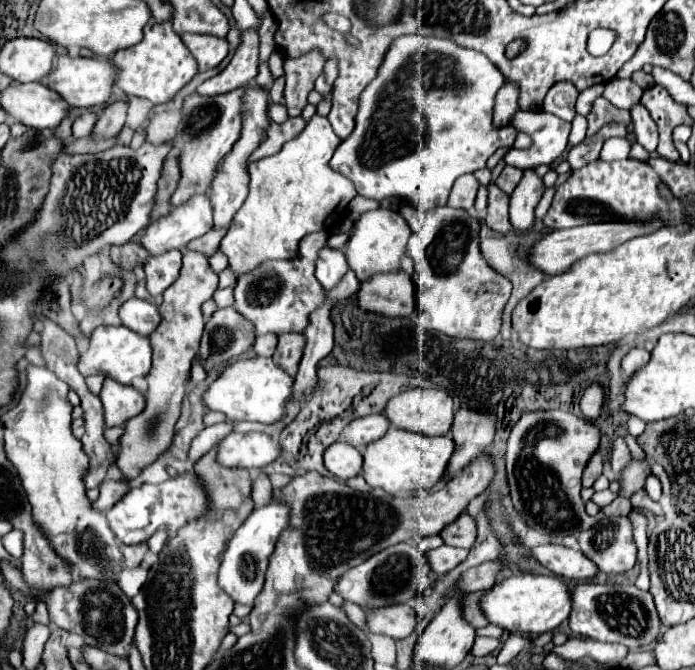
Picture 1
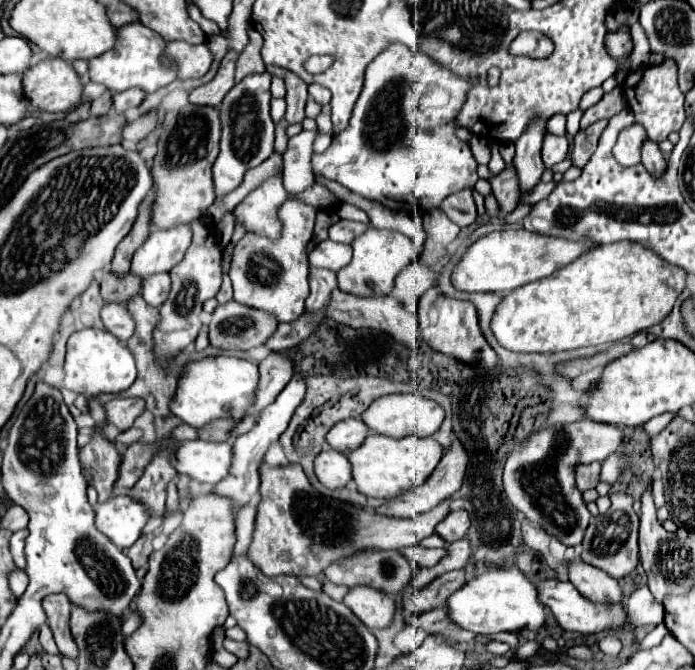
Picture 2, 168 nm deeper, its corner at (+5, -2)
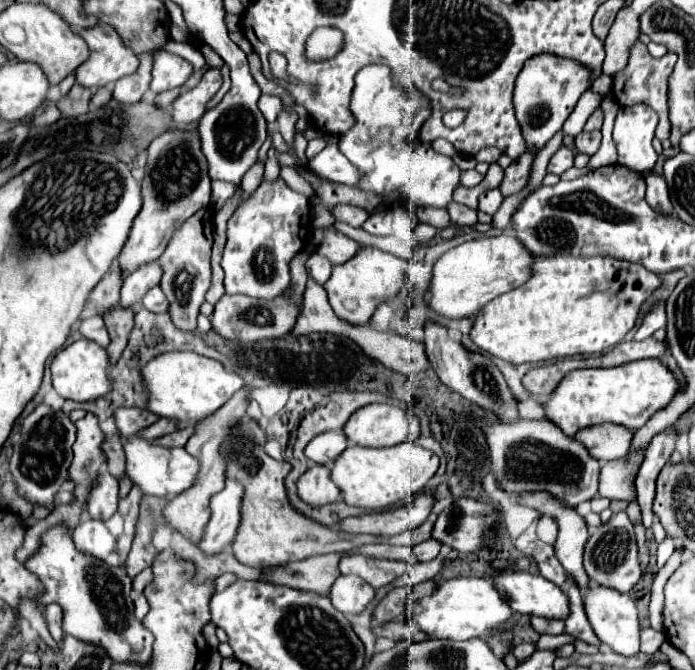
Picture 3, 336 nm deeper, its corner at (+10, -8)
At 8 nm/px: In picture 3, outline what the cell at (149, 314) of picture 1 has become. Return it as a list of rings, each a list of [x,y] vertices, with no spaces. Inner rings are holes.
[[[102,317],[84,319],[84,321],[80,323],[80,333],[82,333],[86,339],[92,339],[92,341],[96,341],[96,343],[102,345],[102,347],[106,347],[106,345],[110,343],[110,335],[108,335],[108,331],[106,331],[106,327],[104,327]]]

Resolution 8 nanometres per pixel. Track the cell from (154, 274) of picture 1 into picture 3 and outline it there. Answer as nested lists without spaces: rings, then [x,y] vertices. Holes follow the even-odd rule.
[[[158,285],[152,287],[152,289],[144,295],[142,305],[144,305],[148,311],[152,311],[152,313],[164,313],[164,311],[168,309],[168,301],[166,301],[166,297],[164,297],[164,293],[162,293],[162,289],[160,289]]]

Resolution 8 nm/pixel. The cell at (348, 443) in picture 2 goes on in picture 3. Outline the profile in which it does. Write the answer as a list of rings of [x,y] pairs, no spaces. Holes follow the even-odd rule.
[[[326,431],[324,435],[318,435],[308,443],[304,453],[314,463],[324,463],[326,467],[332,467],[332,463],[338,459],[338,455],[348,447],[348,439],[344,431]]]

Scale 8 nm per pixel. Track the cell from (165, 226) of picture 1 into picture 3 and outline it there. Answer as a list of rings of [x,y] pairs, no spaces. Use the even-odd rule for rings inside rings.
[[[160,261],[144,263],[144,267],[138,267],[132,271],[132,275],[124,277],[122,293],[120,293],[120,305],[122,307],[134,307],[142,301],[144,293],[158,285],[162,279],[162,267]]]

